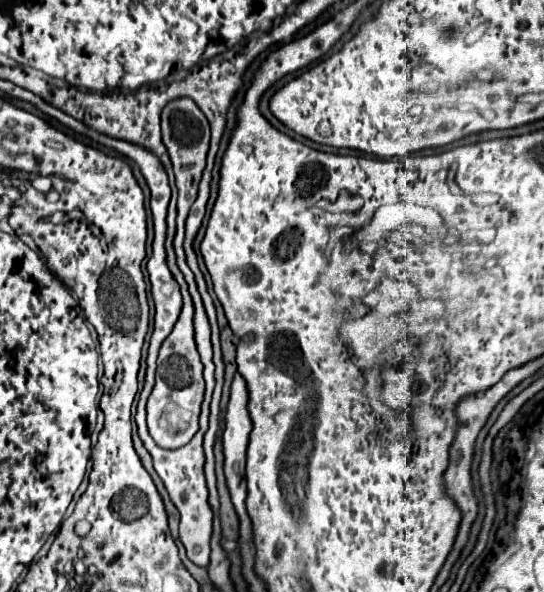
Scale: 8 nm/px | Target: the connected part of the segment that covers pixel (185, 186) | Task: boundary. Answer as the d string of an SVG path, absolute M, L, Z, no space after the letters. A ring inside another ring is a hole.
M174 99L170 101L164 111L162 111L162 141L168 149L168 155L174 165L174 175L176 175L176 187L178 187L178 219L176 219L176 239L178 245L176 249L184 249L184 225L186 217L190 213L192 203L196 201L198 195L198 183L202 177L202 171L206 167L206 155L210 147L210 125L204 113L192 105L192 99Z

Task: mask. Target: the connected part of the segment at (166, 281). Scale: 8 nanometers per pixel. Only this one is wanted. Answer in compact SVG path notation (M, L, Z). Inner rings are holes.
M156 235L156 239L154 239L154 243L152 243L152 249L154 249L154 255L152 255L152 259L148 261L148 273L150 273L150 283L152 283L152 299L154 299L154 305L156 305L156 317L154 317L154 333L152 333L150 349L148 349L148 367L150 367L150 361L152 361L152 369L156 371L156 359L158 359L160 345L162 345L162 341L170 335L170 331L172 331L172 323L176 323L176 319L178 319L178 315L180 315L180 309L182 309L182 295L180 295L180 287L178 287L178 283L174 281L172 273L168 271L168 265L164 263L164 257L166 257L166 253L164 253L164 241L158 239L158 235Z

